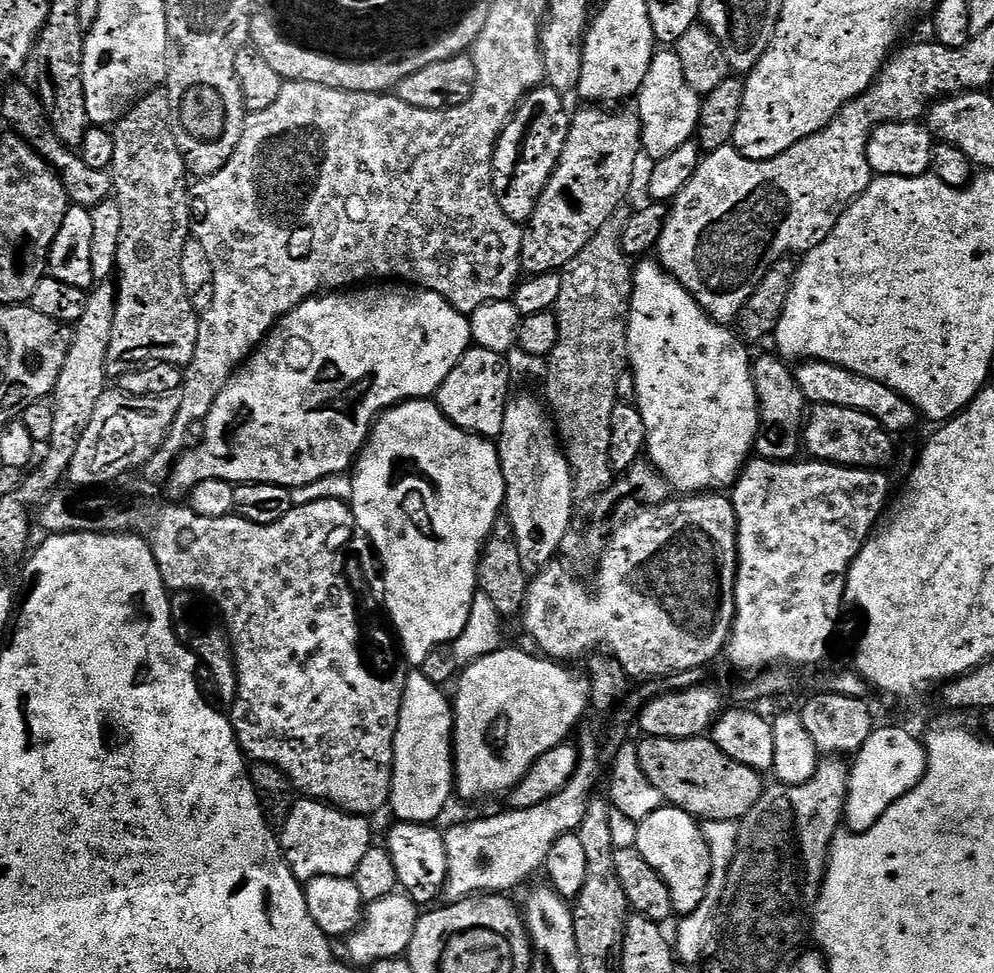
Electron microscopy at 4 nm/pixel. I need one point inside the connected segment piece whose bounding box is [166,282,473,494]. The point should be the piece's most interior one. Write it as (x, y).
(302, 409)

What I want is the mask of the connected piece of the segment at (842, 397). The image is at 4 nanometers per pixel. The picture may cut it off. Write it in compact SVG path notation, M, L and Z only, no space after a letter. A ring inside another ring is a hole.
M805 359L803 362L795 365L794 371L796 373L796 381L802 390L804 396L813 404L829 404L830 406L842 406L850 410L858 410L870 414L874 418L878 418L878 422L886 429L886 431L899 434L899 432L908 432L915 426L918 421L918 413L915 403L907 400L900 392L895 392L890 386L886 386L882 382L878 382L874 378L866 378L862 374L854 374L850 370L846 370L837 364L831 364L825 360L809 360Z

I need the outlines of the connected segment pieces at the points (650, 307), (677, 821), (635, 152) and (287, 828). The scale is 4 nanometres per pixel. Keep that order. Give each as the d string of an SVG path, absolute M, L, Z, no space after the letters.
M644 258L635 265L632 273L632 309L628 312L628 358L630 376L636 379L636 397L634 403L646 422L647 459L655 465L657 471L669 480L673 489L680 494L703 494L717 490L731 489L740 477L740 472L748 463L756 447L756 436L760 432L760 396L756 392L756 380L752 377L753 361L748 360L748 352L743 348L741 337L731 327L717 322L701 308L700 303L686 291L674 277L668 275L663 263L652 258Z
M665 806L654 810L654 814L650 814L650 818L637 823L635 848L669 888L673 913L685 917L696 911L702 900L706 898L707 883L710 882L712 870L710 846L704 837L701 821L690 813L683 812L681 808Z
M584 106L580 113L572 116L572 125L568 131L566 146L562 158L546 186L542 198L534 210L532 219L524 228L524 241L520 255L521 269L528 276L537 276L547 272L560 272L573 260L602 230L602 226L625 203L628 191L632 188L632 179L636 176L636 159L642 156L641 121L635 111L608 112L604 106Z
M297 799L279 833L280 847L297 880L307 882L319 876L355 877L358 862L374 847L372 828L365 817L344 811L323 800Z

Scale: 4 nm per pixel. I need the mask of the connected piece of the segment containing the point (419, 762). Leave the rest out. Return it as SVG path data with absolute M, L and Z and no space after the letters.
M412 670L404 682L402 710L394 740L392 798L395 819L410 824L432 824L444 812L456 784L454 767L454 704L444 697L445 689L430 682L423 671Z

